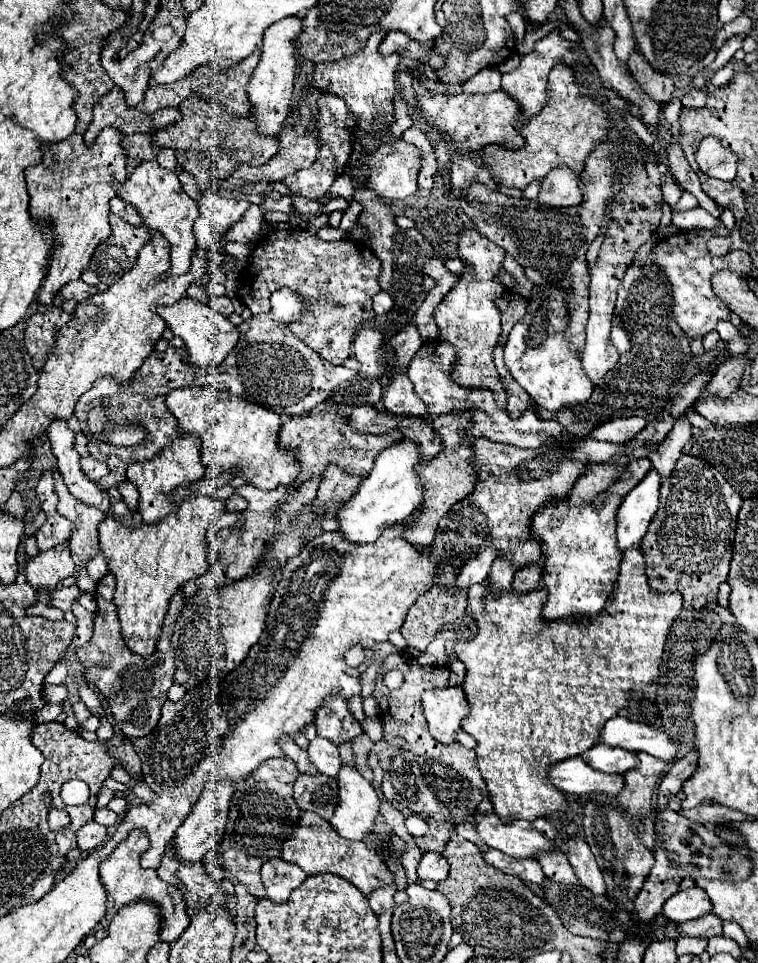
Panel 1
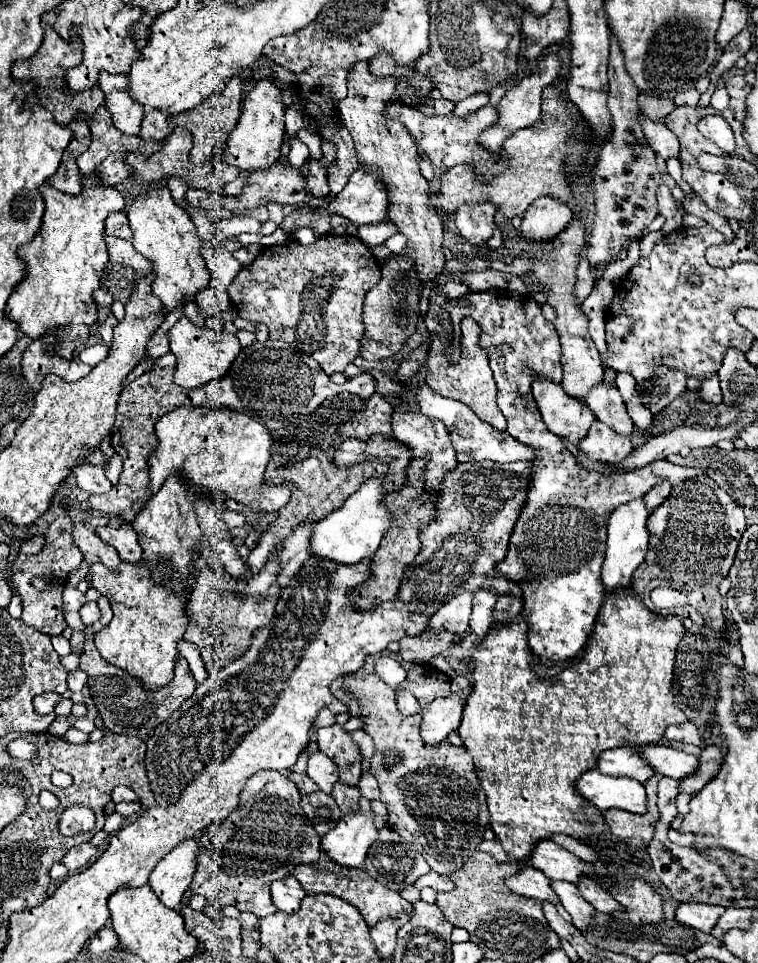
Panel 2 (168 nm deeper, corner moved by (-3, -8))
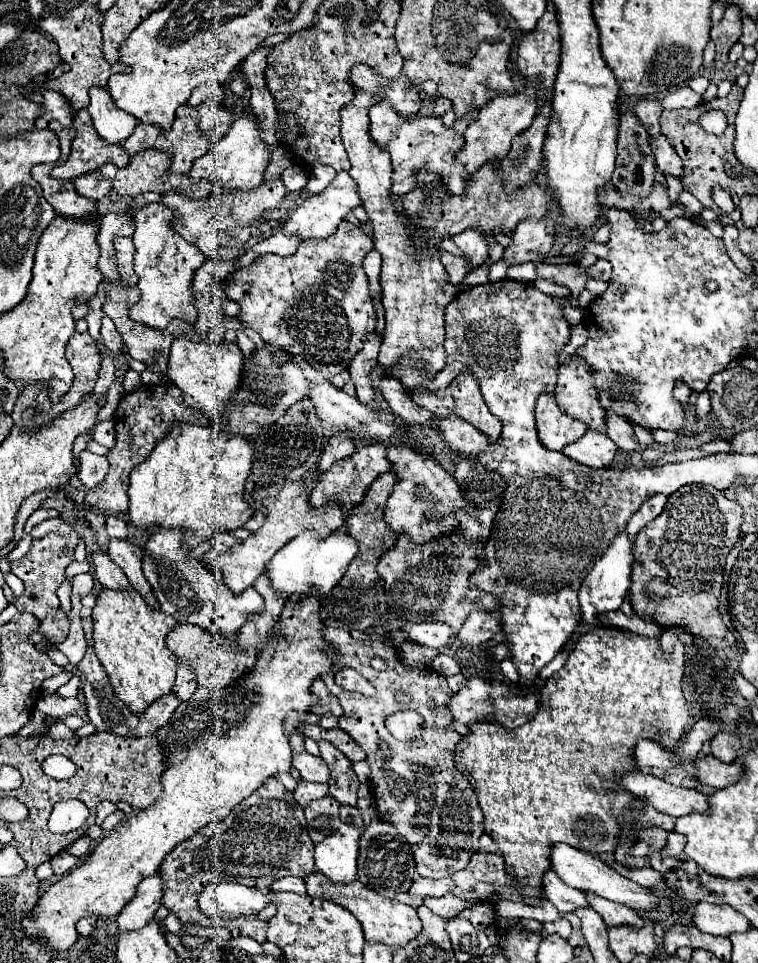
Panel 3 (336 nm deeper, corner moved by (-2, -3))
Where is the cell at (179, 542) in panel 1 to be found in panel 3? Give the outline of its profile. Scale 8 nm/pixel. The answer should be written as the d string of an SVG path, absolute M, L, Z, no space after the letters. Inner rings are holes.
M101 590L93 606L93 648L105 668L113 694L133 712L143 714L151 702L169 694L175 684L175 658L165 646L165 638L175 630L177 620L161 610L147 608L145 600L133 590Z

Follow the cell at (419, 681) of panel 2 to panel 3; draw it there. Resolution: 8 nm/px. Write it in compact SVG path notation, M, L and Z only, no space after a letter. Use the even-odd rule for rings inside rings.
M325 628L323 630L323 640L329 644L327 654L331 654L331 658L335 660L335 666L347 666L357 670L361 676L365 676L377 690L375 696L363 696L361 692L351 692L351 690L343 690L341 686L337 686L333 682L333 670L329 670L327 674L321 674L321 680L325 682L327 690L337 696L343 714L339 718L339 728L345 730L367 754L367 764L371 766L373 778L373 790L375 790L375 804L377 804L377 812L383 818L383 822L391 822L399 834L403 834L403 838L407 838L407 844L413 850L413 858L415 858L415 866L417 866L417 874L421 878L443 878L443 876L453 876L457 870L463 870L469 862L469 858L477 852L479 848L479 836L483 834L483 812L477 804L477 796L471 788L471 784L467 782L467 778L455 768L455 746L461 742L461 734L455 732L453 728L453 718L447 710L447 698L451 698L451 690L447 686L445 676L429 670L429 668L409 668L403 666L397 658L397 654L383 646L377 638L365 640L365 642L357 642L351 638L351 634L347 630L341 628ZM375 656L383 656L389 660L389 668L383 672L377 672L371 668L371 658ZM397 692L405 692L409 694L411 702L407 706L401 706L395 700ZM429 700L435 700L437 708L431 710L429 708ZM399 708L411 708L417 710L419 714L423 714L425 718L425 732L421 738L411 740L411 742L399 742L395 740L387 728L385 728L385 718Z

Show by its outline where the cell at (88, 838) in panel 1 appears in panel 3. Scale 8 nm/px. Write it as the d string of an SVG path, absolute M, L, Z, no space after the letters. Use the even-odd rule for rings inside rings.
M63 852L63 854L57 854L55 858L51 858L51 866L53 866L53 874L57 874L57 876L63 876L63 874L67 874L69 870L73 870L73 866L77 866L77 858L75 856L71 856L71 854L67 854L67 852Z

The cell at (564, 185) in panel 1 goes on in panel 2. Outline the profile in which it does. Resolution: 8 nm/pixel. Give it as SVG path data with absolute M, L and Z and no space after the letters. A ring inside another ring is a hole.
M548 195L536 199L522 217L520 233L532 241L546 241L558 235L570 221L572 209Z

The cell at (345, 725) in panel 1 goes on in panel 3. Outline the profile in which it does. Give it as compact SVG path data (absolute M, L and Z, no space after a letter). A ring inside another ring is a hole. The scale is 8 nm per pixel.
M319 740L319 748L321 748L321 758L325 760L325 764L331 770L329 796L337 798L339 804L355 806L359 780L357 780L357 774L353 772L351 760L347 756L343 756L331 742Z

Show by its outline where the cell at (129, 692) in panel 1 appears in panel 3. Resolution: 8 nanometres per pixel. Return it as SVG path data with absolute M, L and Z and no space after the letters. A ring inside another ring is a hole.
M83 618L83 630L85 630L85 638L87 638L87 652L79 664L79 670L85 674L85 686L83 686L83 692L85 692L85 702L87 702L87 718L89 722L97 728L97 732L111 732L115 736L127 736L127 738L135 738L135 736L147 736L147 734L155 734L159 728L163 728L171 714L175 712L175 708L179 706L179 698L169 692L165 694L165 698L159 698L157 702L153 702L143 714L135 716L127 710L127 706L115 698L111 686L109 686L109 680L105 676L105 670L103 666L99 664L95 652L93 652L93 620L91 618Z

